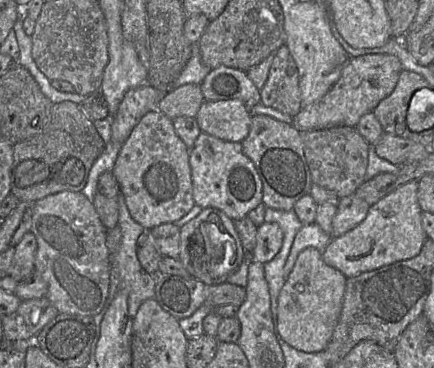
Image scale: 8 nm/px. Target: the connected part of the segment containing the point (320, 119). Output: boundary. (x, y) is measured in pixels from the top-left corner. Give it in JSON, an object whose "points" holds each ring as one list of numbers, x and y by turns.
{"points":[[364,54,351,57,339,79,317,102,301,108,293,117,292,125,300,132,333,126,356,127,360,118,373,111,377,104,390,95,403,70,399,58,391,54]]}

